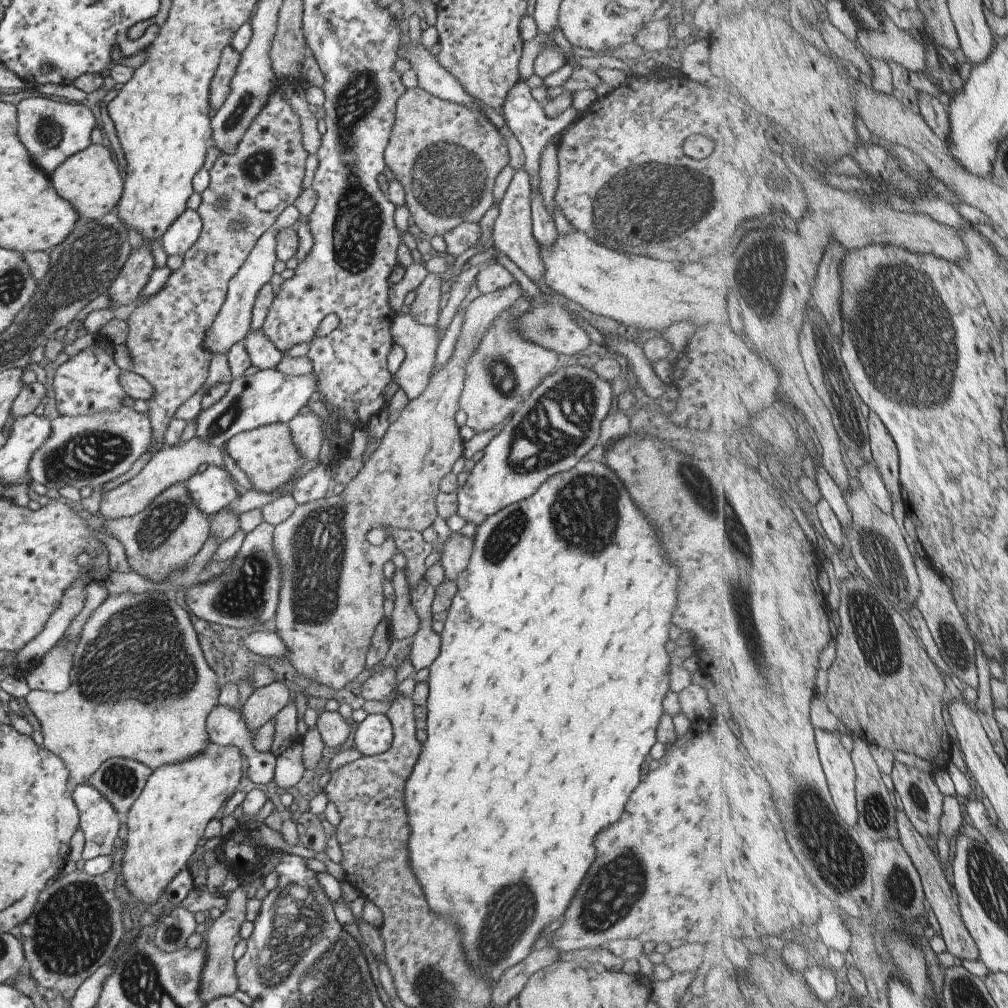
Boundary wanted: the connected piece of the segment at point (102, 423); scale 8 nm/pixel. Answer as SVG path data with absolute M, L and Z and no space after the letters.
M121 406L117 411L98 413L92 416L61 417L55 416L50 421L52 432L49 439L32 455L28 465L28 476L31 481L43 485L46 489L72 486L80 489L89 486L91 489L98 484L107 483L121 476L137 460L137 457L148 450L152 444L152 427L148 417L134 412L131 407Z

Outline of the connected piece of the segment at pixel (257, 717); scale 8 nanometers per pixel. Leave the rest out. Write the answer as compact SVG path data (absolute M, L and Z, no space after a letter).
M275 681L251 692L246 702L242 704L244 724L247 731L252 734L265 722L273 719L279 710L293 700L289 694L284 685Z

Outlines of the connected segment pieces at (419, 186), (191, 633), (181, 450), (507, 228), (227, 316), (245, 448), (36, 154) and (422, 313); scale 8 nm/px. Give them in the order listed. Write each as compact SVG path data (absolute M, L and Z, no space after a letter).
M416 87L405 89L395 102L393 125L391 126L388 144L383 154L383 161L385 168L393 173L394 180L403 188L405 195L404 204L409 210L409 215L413 218L413 222L423 234L433 237L434 235L445 235L445 232L461 224L462 221L469 223L478 223L480 221L481 217L492 206L493 200L491 194L494 181L503 166L508 164L508 152L505 141L498 134L497 128L483 114L465 109L445 100L437 99Z
M121 592L121 594L110 595L91 612L89 618L83 624L83 630L76 641L72 652L72 666L70 669L70 684L66 690L59 693L47 693L46 691L30 690L25 694L25 703L33 716L39 721L43 745L41 747L53 755L56 755L65 766L68 773L66 788L72 792L75 788L85 785L88 779L97 771L97 768L109 758L126 757L135 760L137 763L148 767L151 770L168 763L177 763L200 753L209 743L205 726L209 712L218 704L218 692L216 675L206 666L202 656L195 630L192 628L190 615L187 610L176 600L174 594L163 592Z
M193 437L191 440L175 447L165 446L152 456L137 476L119 484L109 492L103 492L101 498L99 498L99 510L97 512L99 516L111 521L130 518L142 512L143 508L148 506L157 494L160 494L169 486L188 480L200 464L221 464L220 448L213 447L213 444L198 437Z
M522 167L514 172L498 204L499 215L493 224L493 246L513 262L532 282L542 282L542 263L532 236L530 220L530 183L527 173Z
M268 229L251 248L240 270L227 284L226 298L213 323L205 332L202 339L203 349L211 355L226 355L229 348L238 341L242 341L245 334L250 330L251 312L257 292L263 284L266 284L273 273L273 264L277 260L274 254L276 246L274 236L278 231Z
M274 423L235 434L225 442L225 452L244 473L252 490L271 494L275 490L289 490L296 484L297 471L304 464L304 458L292 440L287 423Z
M41 96L23 98L16 106L16 118L18 138L32 161L47 176L50 176L69 156L79 153L90 145L89 135L96 124L93 114L87 107L57 102Z
M427 274L414 291L415 299L410 306L410 316L424 326L434 326L442 307L444 296L440 292L440 274Z

